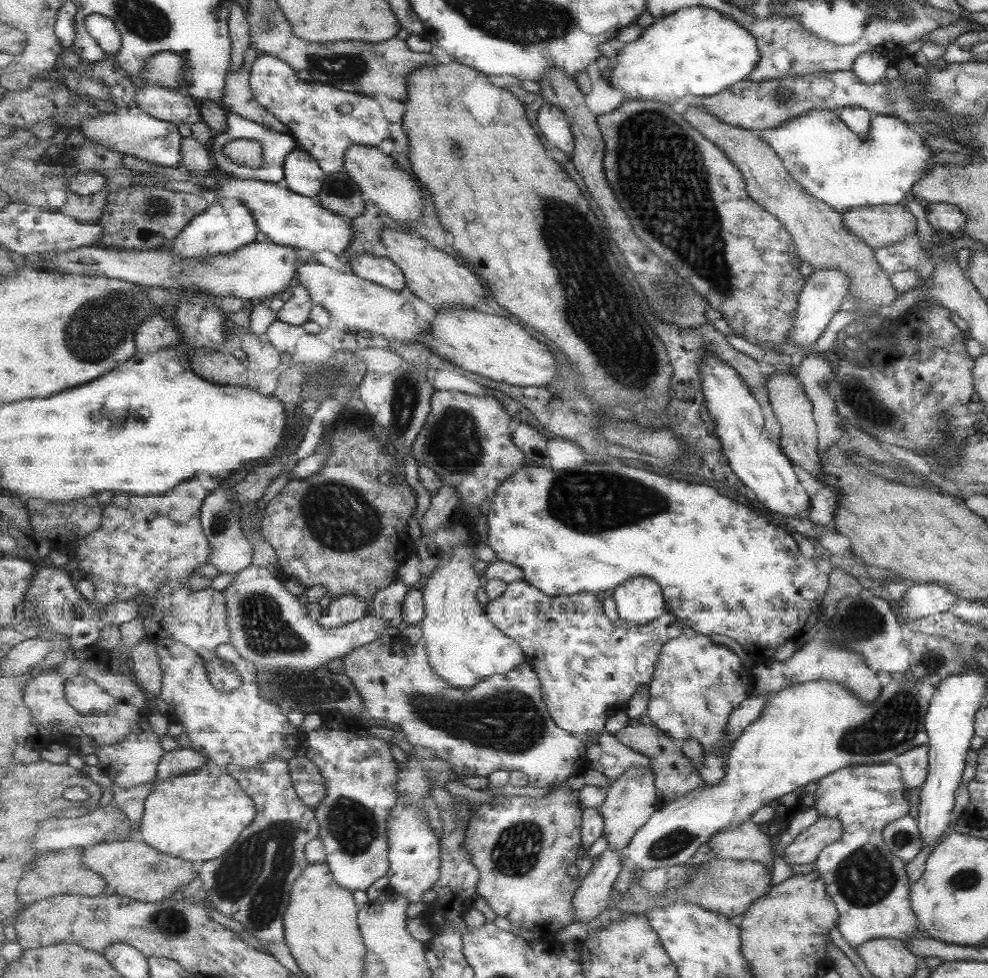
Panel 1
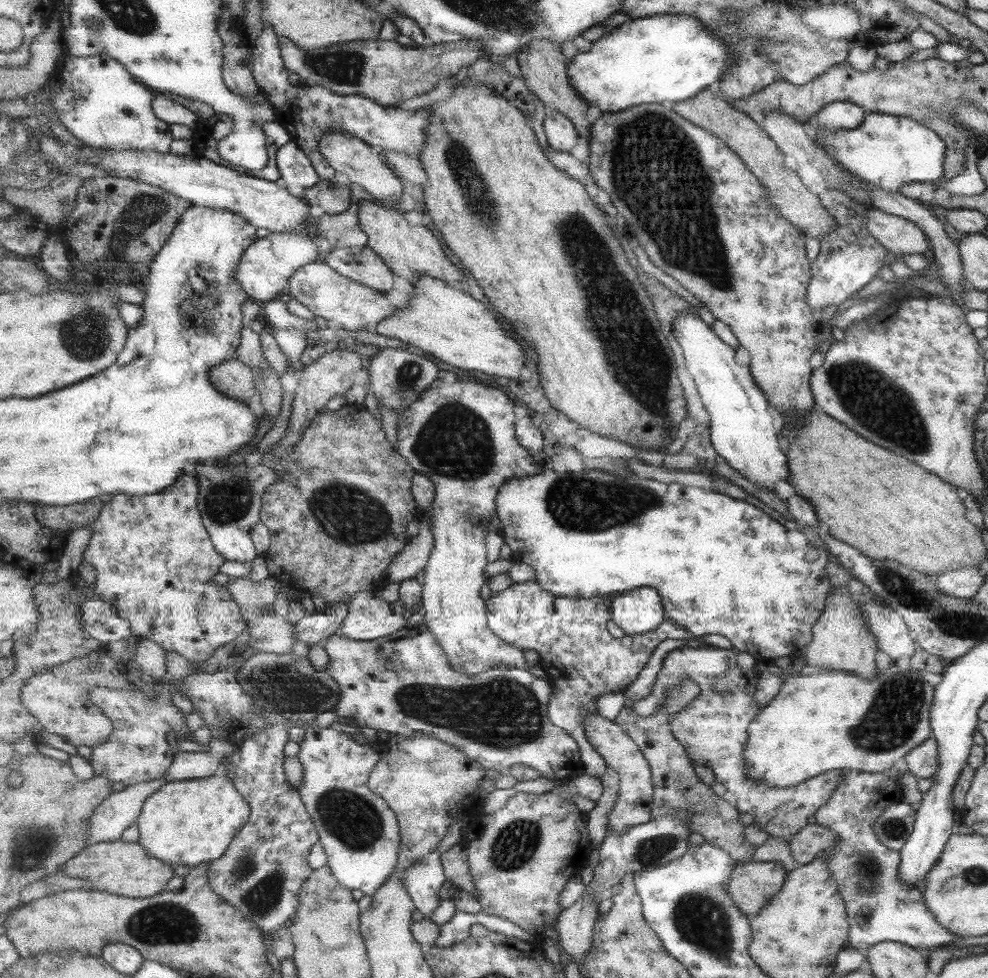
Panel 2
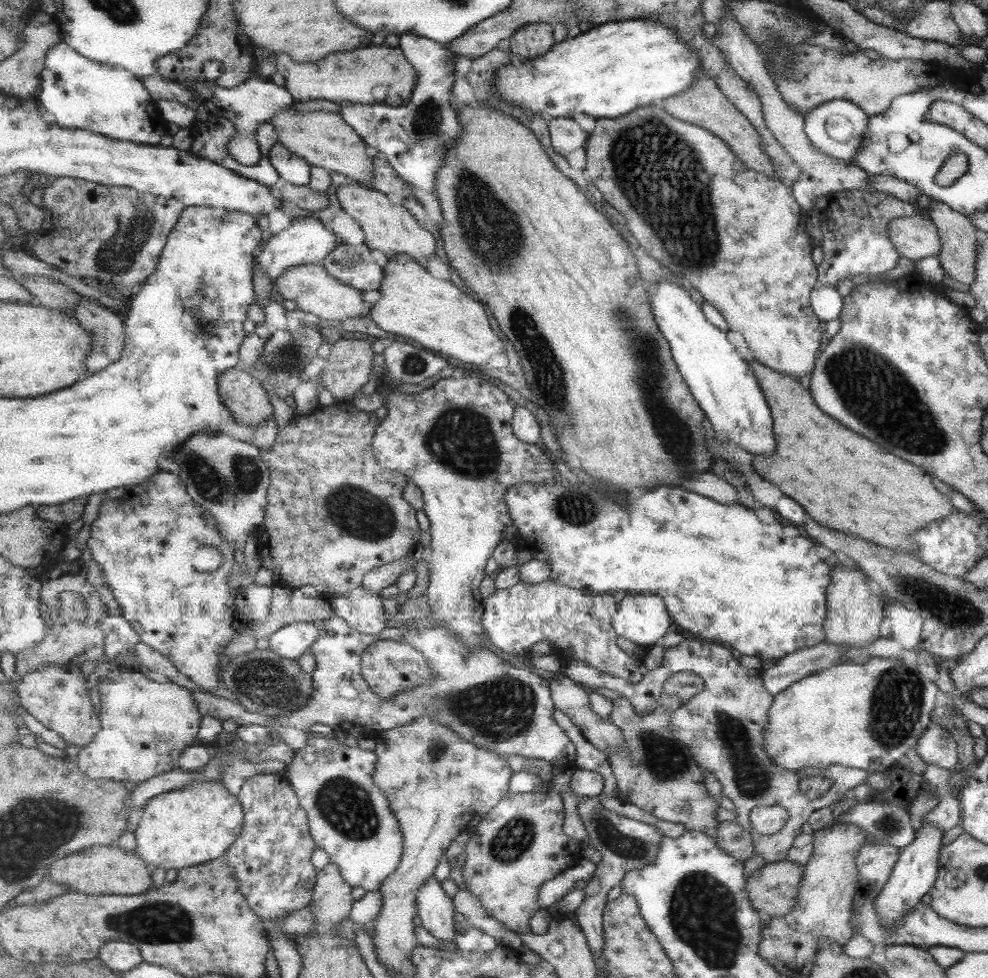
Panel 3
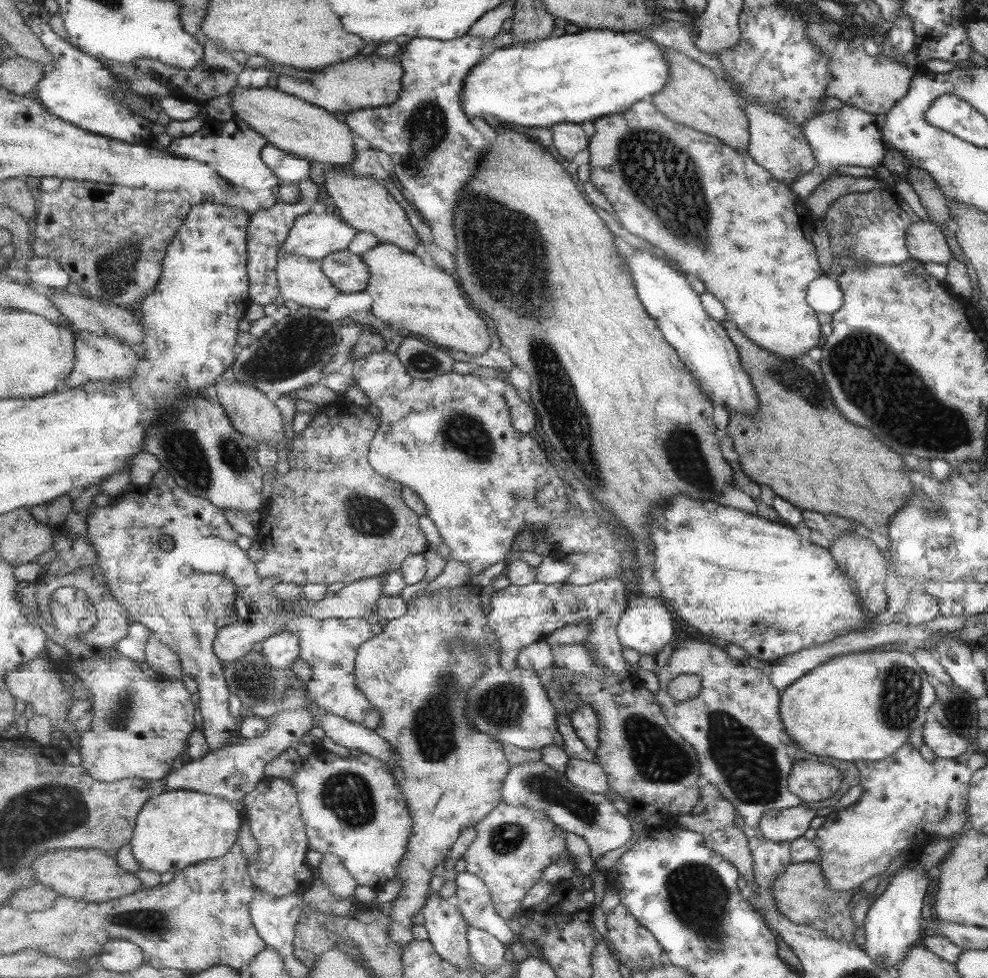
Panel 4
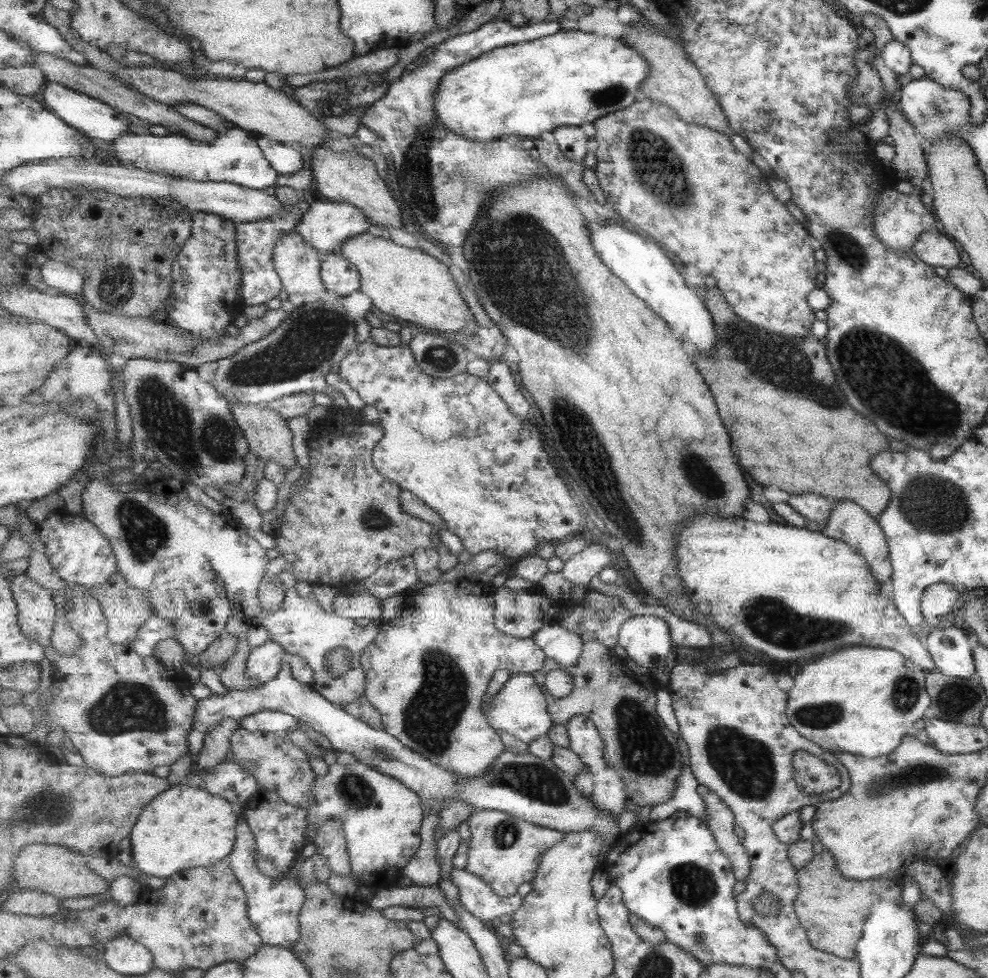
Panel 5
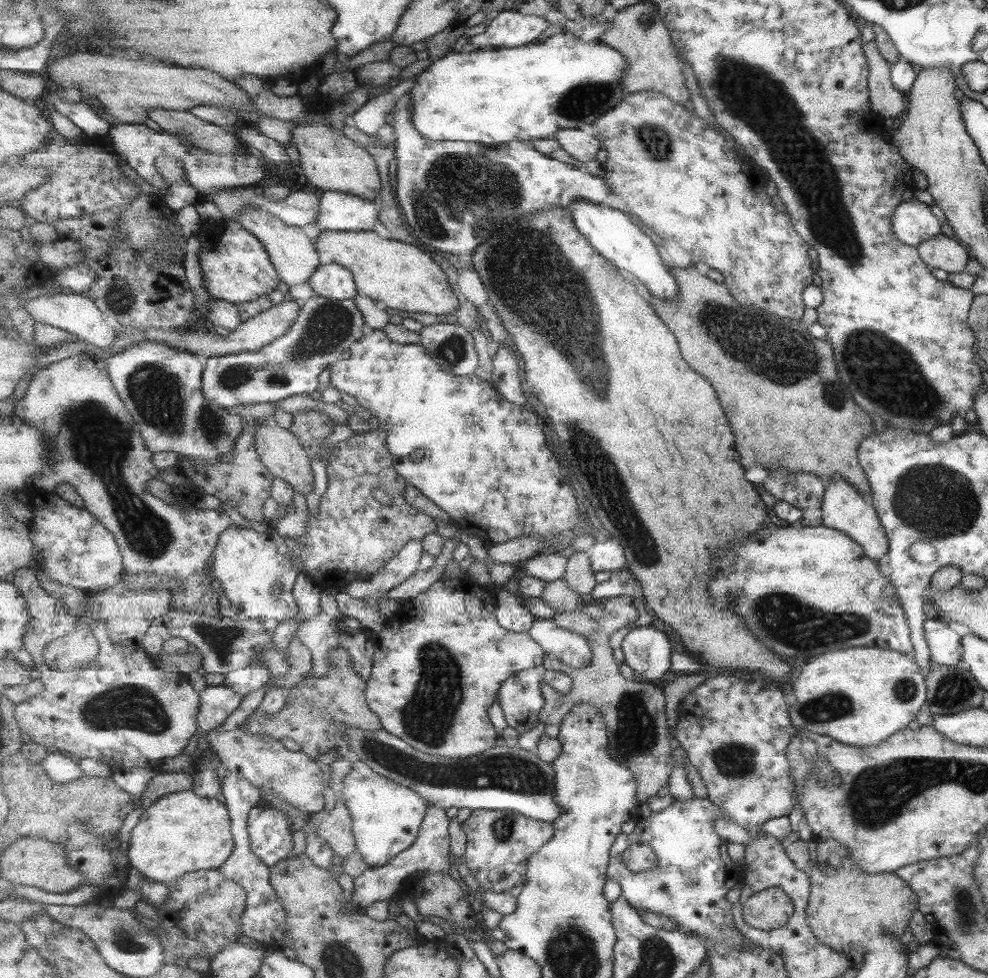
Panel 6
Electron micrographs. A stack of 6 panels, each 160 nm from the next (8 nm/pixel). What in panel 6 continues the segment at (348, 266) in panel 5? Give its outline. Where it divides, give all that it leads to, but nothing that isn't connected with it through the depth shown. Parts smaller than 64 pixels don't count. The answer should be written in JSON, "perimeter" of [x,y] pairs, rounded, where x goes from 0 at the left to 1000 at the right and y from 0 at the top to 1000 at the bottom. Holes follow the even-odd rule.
{"perimeter":[[[343,270],[324,271],[315,282],[313,290],[323,304],[358,307],[362,303],[357,279]]]}

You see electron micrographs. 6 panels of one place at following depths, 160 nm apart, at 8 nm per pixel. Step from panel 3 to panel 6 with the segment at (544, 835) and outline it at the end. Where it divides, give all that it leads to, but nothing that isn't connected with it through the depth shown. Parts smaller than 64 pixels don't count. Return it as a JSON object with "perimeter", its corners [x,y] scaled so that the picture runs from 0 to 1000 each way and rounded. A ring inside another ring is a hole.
{"perimeter":[[[480,828],[467,845],[474,857],[469,873],[472,885],[490,910],[502,913],[531,904],[536,875],[550,868],[563,851],[559,840],[512,828]]]}

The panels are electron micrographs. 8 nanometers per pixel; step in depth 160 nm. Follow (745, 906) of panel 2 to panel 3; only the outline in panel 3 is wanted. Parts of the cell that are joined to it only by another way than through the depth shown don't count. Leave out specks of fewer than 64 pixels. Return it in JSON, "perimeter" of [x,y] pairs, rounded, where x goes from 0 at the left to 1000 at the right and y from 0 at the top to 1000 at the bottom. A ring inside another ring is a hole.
{"perimeter":[[[793,879],[773,883],[764,890],[756,905],[764,930],[784,938],[804,930],[814,896],[812,887]]]}

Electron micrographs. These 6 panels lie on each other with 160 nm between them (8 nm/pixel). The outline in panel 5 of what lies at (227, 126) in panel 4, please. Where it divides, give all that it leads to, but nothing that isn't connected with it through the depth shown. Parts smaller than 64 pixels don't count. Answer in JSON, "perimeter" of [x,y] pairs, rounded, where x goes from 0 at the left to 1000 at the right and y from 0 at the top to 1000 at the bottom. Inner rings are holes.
{"perimeter":[[[240,129],[222,133],[219,144],[214,147],[173,135],[169,138],[127,136],[115,143],[114,151],[117,162],[131,166],[132,169],[176,182],[181,179],[181,182],[186,180],[189,184],[201,186],[232,185],[258,194],[278,190],[280,186],[281,174],[277,173],[261,144],[252,139],[252,134]]]}

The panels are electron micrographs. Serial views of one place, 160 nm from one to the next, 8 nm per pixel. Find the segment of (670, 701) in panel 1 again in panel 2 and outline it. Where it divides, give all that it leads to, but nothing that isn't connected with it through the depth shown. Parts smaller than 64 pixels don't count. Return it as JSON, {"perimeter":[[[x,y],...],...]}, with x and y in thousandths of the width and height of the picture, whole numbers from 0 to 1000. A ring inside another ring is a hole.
{"perimeter":[[[713,658],[712,662],[694,662],[680,665],[671,675],[671,680],[664,691],[664,696],[660,701],[658,710],[651,715],[645,716],[642,721],[642,728],[651,733],[661,732],[671,724],[675,703],[685,704],[688,699],[697,693],[705,698],[710,707],[707,711],[699,717],[695,724],[679,734],[680,747],[685,757],[696,767],[698,775],[710,782],[720,785],[724,789],[725,798],[736,806],[738,815],[743,819],[745,825],[751,830],[756,830],[763,835],[762,842],[772,850],[778,858],[790,858],[793,862],[799,862],[804,854],[809,852],[817,843],[817,835],[821,834],[833,822],[840,818],[844,808],[848,806],[851,799],[851,789],[843,787],[829,791],[824,796],[813,799],[808,803],[798,805],[785,805],[773,803],[760,798],[756,793],[756,781],[754,772],[756,761],[758,761],[758,745],[764,737],[764,733],[769,728],[764,720],[764,701],[758,701],[756,710],[755,686],[748,683],[749,673],[752,670],[748,664],[730,664],[722,660]]]}

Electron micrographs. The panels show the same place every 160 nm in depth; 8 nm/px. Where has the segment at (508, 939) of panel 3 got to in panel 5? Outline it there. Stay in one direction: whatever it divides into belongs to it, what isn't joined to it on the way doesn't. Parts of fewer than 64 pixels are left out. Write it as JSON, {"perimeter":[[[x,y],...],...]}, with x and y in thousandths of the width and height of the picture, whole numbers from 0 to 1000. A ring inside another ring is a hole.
{"perimeter":[[[459,889],[456,900],[466,910],[468,925],[499,949],[505,937],[518,937],[530,921],[524,914],[505,916],[486,896],[473,890]]]}

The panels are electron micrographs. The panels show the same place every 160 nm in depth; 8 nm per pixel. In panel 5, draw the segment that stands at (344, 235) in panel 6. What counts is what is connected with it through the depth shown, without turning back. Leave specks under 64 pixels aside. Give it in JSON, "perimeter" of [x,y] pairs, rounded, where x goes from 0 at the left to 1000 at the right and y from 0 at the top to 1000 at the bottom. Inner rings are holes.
{"perimeter":[[[369,238],[353,243],[346,254],[326,259],[325,266],[333,260],[346,261],[361,273],[365,284],[363,299],[370,302],[385,320],[459,345],[482,336],[482,327],[467,303],[455,273],[426,254],[410,254],[394,244]]]}

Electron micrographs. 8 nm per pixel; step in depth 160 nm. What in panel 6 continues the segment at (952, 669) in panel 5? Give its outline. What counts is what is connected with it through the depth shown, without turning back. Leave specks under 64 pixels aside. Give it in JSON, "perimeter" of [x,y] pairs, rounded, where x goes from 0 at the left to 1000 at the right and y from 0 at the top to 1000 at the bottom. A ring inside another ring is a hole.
{"perimeter":[[[941,630],[933,636],[934,650],[941,667],[941,677],[953,680],[972,678],[974,668],[971,649],[957,637]]]}

